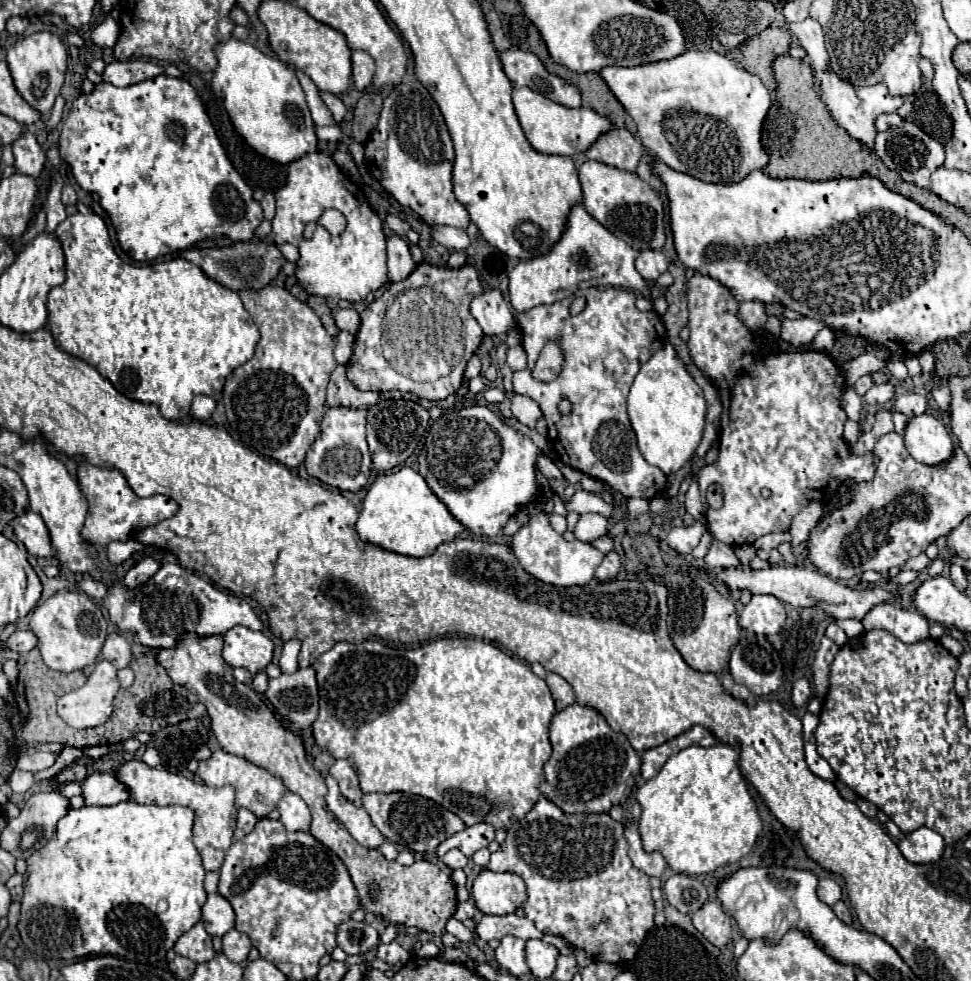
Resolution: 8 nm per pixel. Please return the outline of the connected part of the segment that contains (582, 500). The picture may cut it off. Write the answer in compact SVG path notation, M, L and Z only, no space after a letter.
M578 490L574 494L574 498L570 502L566 502L566 508L568 510L574 510L578 514L588 514L588 512L598 512L602 514L604 518L612 518L614 516L614 506L604 502L600 496L592 494L592 492L586 492L586 490Z

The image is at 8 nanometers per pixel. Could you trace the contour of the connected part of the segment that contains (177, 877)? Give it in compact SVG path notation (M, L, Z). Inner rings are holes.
M134 800L120 802L116 806L82 806L80 810L70 810L58 822L56 834L52 836L52 840L44 848L34 852L34 856L30 856L26 860L28 862L28 880L24 886L26 894L22 898L22 914L20 914L20 922L18 922L18 932L20 932L26 948L30 952L34 952L36 956L42 956L46 960L50 960L50 958L62 958L62 960L80 958L80 952L64 952L64 938L66 938L66 942L74 942L72 940L72 918L74 918L78 924L80 936L82 936L82 946L92 956L94 954L112 954L112 956L126 956L126 960L146 960L150 964L164 960L166 952L170 948L174 948L178 938L202 918L200 912L202 912L202 906L204 906L206 896L208 896L204 890L206 870L202 866L202 856L192 842L194 818L196 818L196 814L184 806L146 806L146 804L138 804Z

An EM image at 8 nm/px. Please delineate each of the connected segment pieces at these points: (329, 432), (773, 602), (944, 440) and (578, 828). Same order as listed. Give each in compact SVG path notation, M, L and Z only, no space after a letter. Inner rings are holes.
M334 406L326 410L320 424L322 432L306 454L306 470L310 476L318 478L322 484L350 492L358 492L368 484L372 456L366 442L366 414L368 410L364 408L346 406Z
M752 596L740 612L738 624L754 634L776 634L786 620L784 602L774 596Z
M930 414L914 416L904 432L908 454L926 466L942 466L954 456L954 442L944 424Z
M540 798L536 802L536 806L526 814L526 818L522 822L518 822L516 826L508 828L508 836L506 842L490 856L490 862L486 866L492 872L514 872L518 874L524 884L526 884L526 904L524 904L524 912L526 918L532 920L536 924L536 928L544 934L558 934L562 936L568 944L572 944L574 948L584 950L586 954L590 954L596 962L610 962L610 964L624 964L634 960L638 946L642 944L644 936L654 928L654 900L650 896L650 880L648 876L642 876L642 872L638 872L628 858L628 842L624 838L624 826L616 820L612 820L608 814L566 814L562 812L554 802L550 802L548 798Z

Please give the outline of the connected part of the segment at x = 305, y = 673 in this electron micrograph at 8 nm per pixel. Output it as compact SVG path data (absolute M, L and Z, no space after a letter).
M312 666L298 668L294 674L280 674L268 682L268 700L274 704L278 714L290 720L298 730L312 726L318 718L318 686L316 672Z

